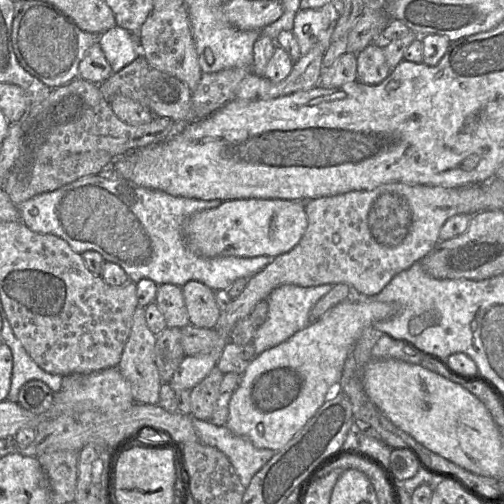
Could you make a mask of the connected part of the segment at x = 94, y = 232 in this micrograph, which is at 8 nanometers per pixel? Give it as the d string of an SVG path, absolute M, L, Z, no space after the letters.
M92 175L77 179L60 188L36 195L19 207L20 221L30 230L40 234L50 234L66 241L70 248L82 254L93 250L98 252L105 262L119 265L131 282L150 279L157 285L174 284L184 286L189 281L199 281L214 291L227 290L232 283L242 277L250 278L272 262L273 257L203 257L194 253L187 245L184 227L187 219L200 211L219 207L225 200L200 200L172 196L160 190L152 190L117 177Z

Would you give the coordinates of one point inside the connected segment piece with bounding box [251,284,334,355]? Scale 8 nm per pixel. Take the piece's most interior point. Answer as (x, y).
(289, 305)

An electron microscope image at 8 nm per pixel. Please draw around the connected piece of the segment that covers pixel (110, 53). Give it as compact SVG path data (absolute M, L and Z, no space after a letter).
M119 26L101 34L99 44L114 73L141 55L139 36Z

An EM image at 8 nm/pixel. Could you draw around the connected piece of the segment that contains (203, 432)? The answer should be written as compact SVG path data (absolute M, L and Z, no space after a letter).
M192 417L194 430L199 442L215 447L223 452L233 465L242 485L249 486L254 475L275 455L276 451L271 449L257 448L248 438L235 435L226 426L216 426L210 421L198 420Z

